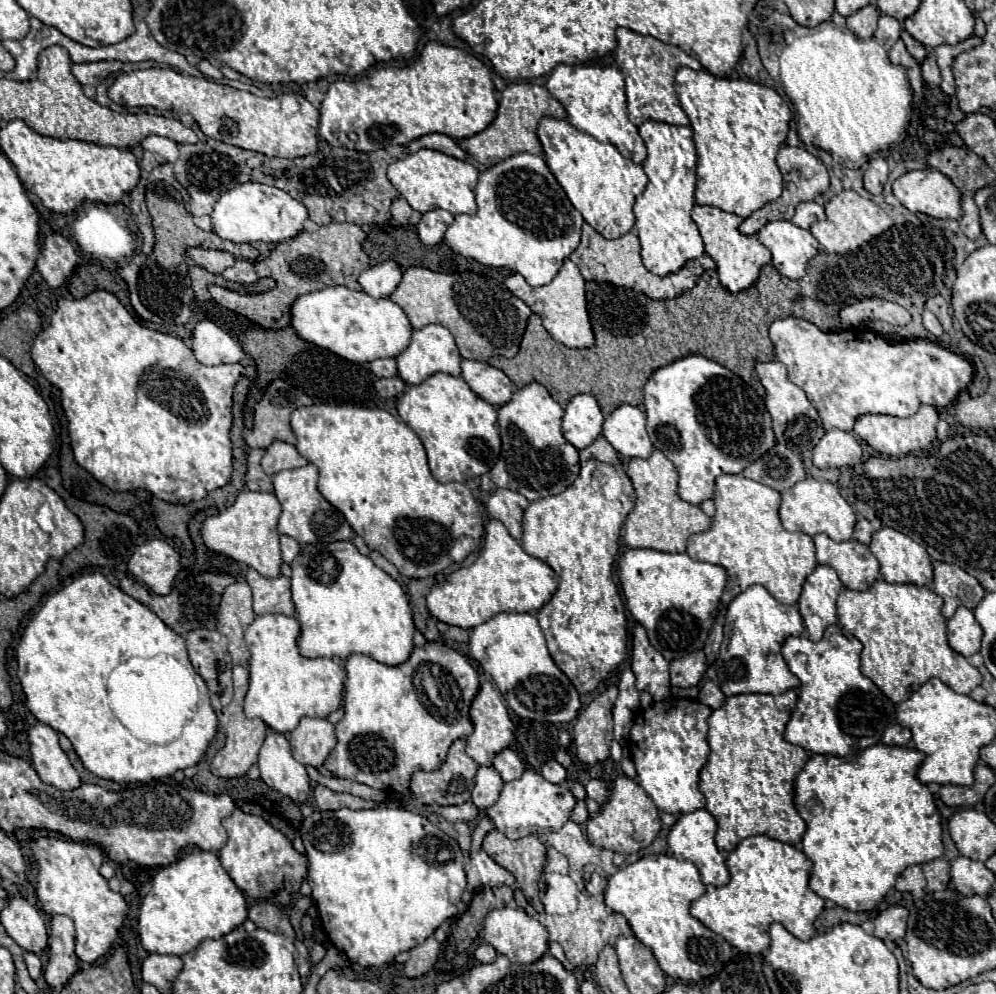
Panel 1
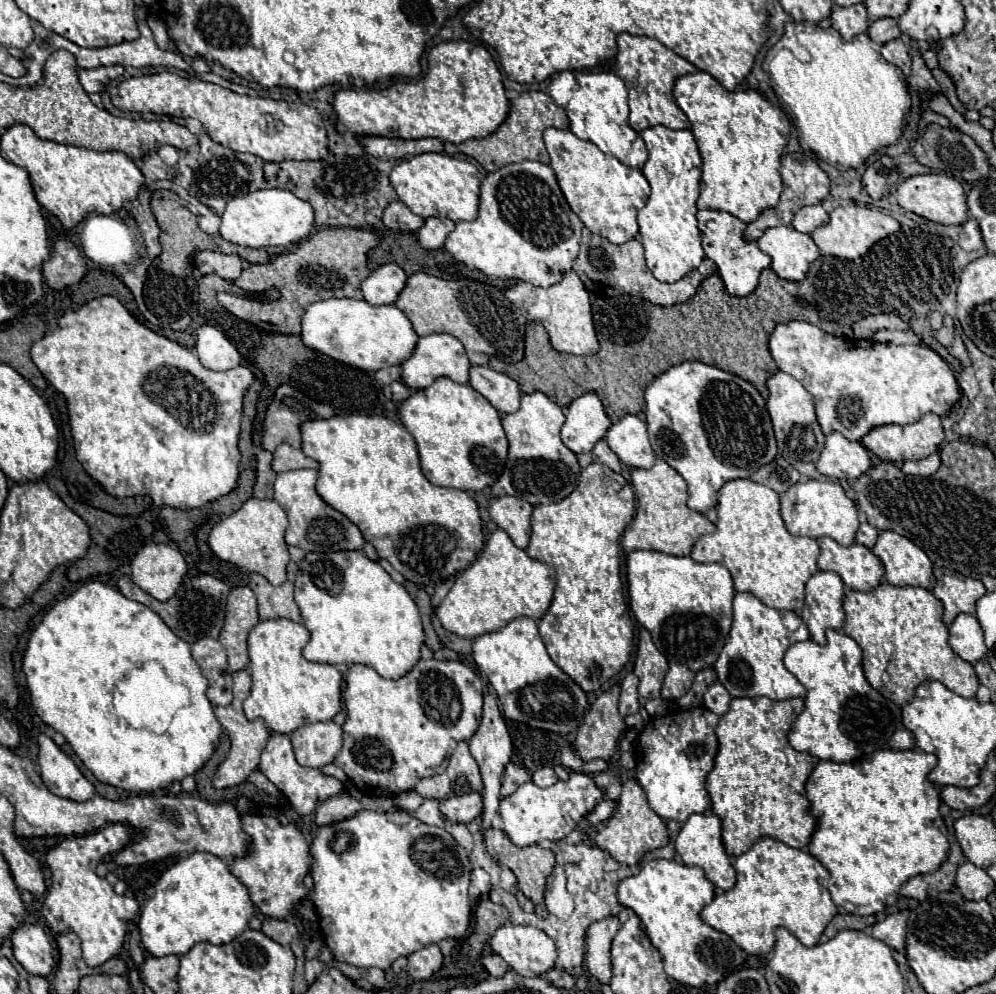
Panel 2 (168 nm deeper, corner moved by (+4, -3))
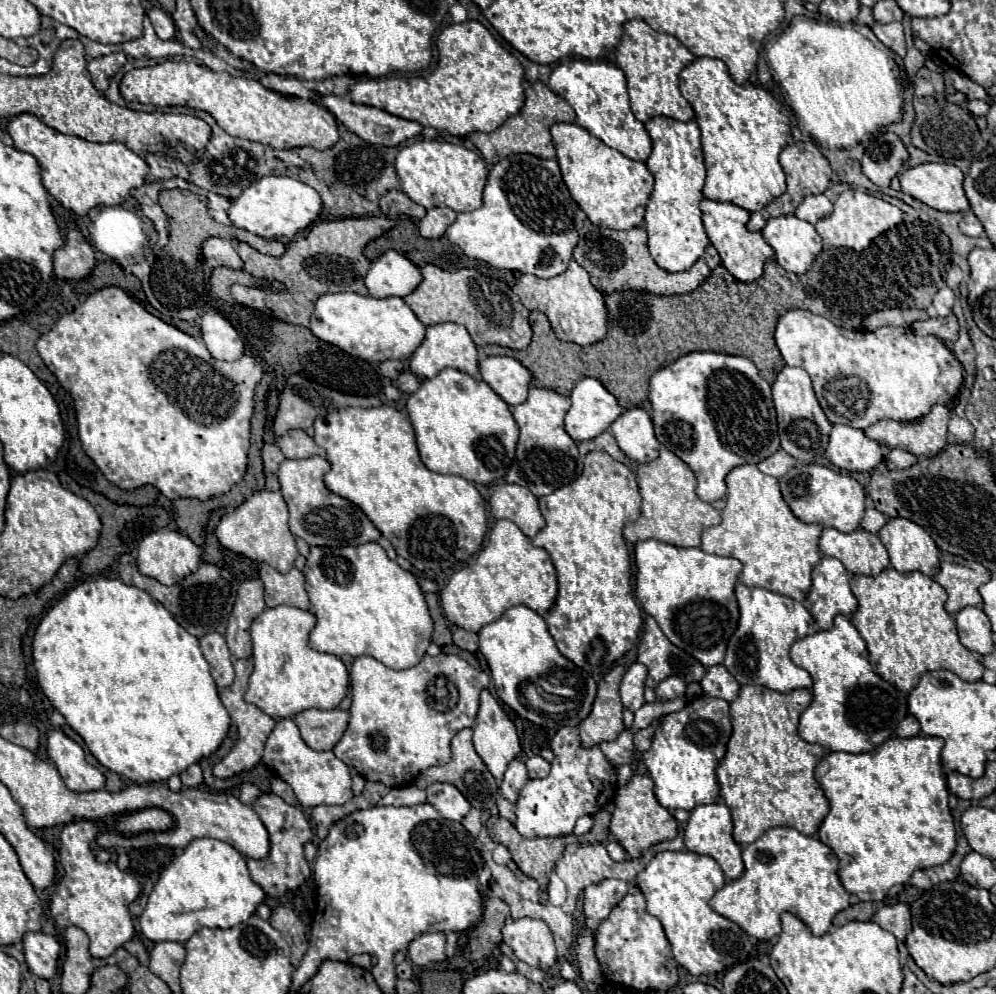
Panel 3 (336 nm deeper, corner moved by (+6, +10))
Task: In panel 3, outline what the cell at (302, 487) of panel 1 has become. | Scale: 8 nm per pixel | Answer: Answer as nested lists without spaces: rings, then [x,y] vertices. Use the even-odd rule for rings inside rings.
[[[310,456],[304,460],[284,460],[280,464],[278,480],[280,492],[290,510],[290,532],[306,540],[310,546],[358,546],[360,542],[376,542],[380,538],[380,532],[364,516],[364,512],[324,486],[322,476],[328,470],[330,464],[322,456]]]

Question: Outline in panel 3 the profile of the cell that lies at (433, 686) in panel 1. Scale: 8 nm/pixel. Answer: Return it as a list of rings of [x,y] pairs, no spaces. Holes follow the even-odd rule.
[[[440,654],[440,656],[424,656],[418,666],[414,668],[408,668],[408,670],[392,670],[392,668],[386,668],[384,664],[380,664],[378,660],[374,660],[372,656],[358,656],[354,658],[352,662],[352,668],[350,668],[350,692],[352,692],[352,706],[350,706],[350,722],[348,722],[348,728],[342,736],[342,740],[334,746],[334,754],[342,760],[342,756],[348,758],[348,762],[370,782],[382,782],[390,788],[396,788],[396,786],[406,786],[410,782],[416,780],[418,772],[430,768],[430,766],[438,766],[438,764],[446,764],[450,760],[450,740],[456,732],[460,732],[462,728],[472,728],[474,726],[474,718],[476,718],[476,712],[478,712],[478,696],[480,696],[480,686],[482,688],[488,688],[488,676],[482,672],[482,670],[476,670],[472,668],[466,660],[454,656],[454,654]]]

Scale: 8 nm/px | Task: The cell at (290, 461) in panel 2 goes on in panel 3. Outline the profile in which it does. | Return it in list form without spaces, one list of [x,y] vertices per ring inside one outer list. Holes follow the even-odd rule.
[[[290,430],[282,438],[278,438],[278,448],[286,458],[326,456],[326,452],[308,434],[304,434],[304,430]]]

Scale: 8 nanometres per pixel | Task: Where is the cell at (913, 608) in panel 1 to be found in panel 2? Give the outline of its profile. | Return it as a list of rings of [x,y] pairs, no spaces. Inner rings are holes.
[[[882,581],[876,589],[868,593],[860,591],[848,591],[844,597],[844,611],[846,611],[846,625],[844,633],[852,637],[864,651],[864,675],[868,683],[878,689],[882,695],[886,695],[896,705],[904,707],[912,701],[914,691],[924,681],[940,681],[950,691],[962,695],[962,697],[976,697],[978,691],[978,677],[974,667],[960,659],[948,645],[948,629],[942,621],[944,605],[940,599],[936,599],[930,591],[922,587],[896,587],[886,581]]]

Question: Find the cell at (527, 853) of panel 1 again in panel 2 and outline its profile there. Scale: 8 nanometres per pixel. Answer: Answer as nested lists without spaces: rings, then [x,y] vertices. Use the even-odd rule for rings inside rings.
[[[492,827],[484,833],[484,841],[486,841],[488,853],[490,853],[492,857],[496,857],[498,863],[508,865],[508,867],[512,869],[512,873],[514,873],[516,879],[518,879],[518,885],[520,885],[522,893],[536,905],[536,915],[546,917],[548,913],[546,913],[546,905],[544,905],[544,889],[546,889],[546,879],[548,879],[548,875],[552,873],[552,869],[554,869],[554,865],[556,865],[554,853],[548,851],[548,849],[544,849],[544,847],[538,847],[538,845],[516,847],[516,845],[508,839],[508,835],[506,835],[504,831],[492,829]]]

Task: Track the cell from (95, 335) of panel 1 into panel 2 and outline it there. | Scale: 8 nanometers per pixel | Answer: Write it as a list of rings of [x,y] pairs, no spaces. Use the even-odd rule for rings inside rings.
[[[98,297],[90,303],[82,305],[78,311],[68,311],[58,319],[58,327],[36,341],[32,345],[32,361],[40,369],[40,373],[66,397],[70,427],[74,437],[76,459],[84,467],[84,471],[96,479],[112,497],[136,497],[136,495],[150,495],[158,507],[170,505],[174,509],[198,509],[210,501],[216,501],[230,491],[234,491],[238,481],[238,465],[240,465],[240,451],[238,451],[238,435],[242,423],[242,399],[248,387],[254,383],[254,373],[248,367],[234,367],[228,371],[212,371],[206,369],[194,349],[186,349],[140,323],[116,297]]]

